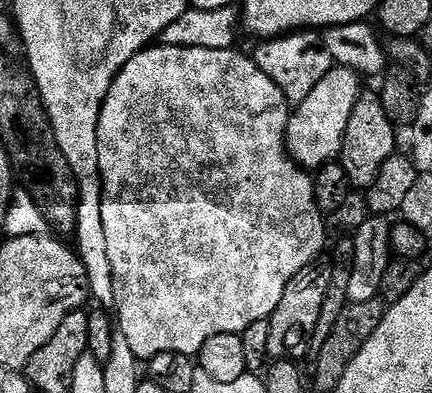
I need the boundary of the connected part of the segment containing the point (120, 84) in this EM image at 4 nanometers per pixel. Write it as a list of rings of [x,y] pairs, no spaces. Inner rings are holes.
[[[149,46],[144,51],[139,52],[114,78],[110,90],[104,99],[104,105],[98,118],[98,170],[100,171],[100,181],[102,182],[102,227],[106,229],[106,254],[110,254],[110,270],[114,270],[114,320],[118,325],[119,335],[130,342],[130,350],[141,362],[147,362],[152,357],[163,352],[181,352],[187,356],[195,357],[202,350],[202,346],[210,338],[218,334],[243,334],[254,322],[267,320],[274,314],[278,302],[282,302],[282,294],[286,294],[286,286],[298,270],[302,270],[307,264],[312,263],[321,255],[320,251],[324,248],[324,220],[325,213],[320,211],[318,202],[314,198],[314,186],[312,185],[312,176],[305,169],[301,168],[291,156],[288,155],[288,146],[286,137],[288,135],[288,118],[290,115],[290,105],[288,99],[258,70],[255,59],[251,55],[243,56],[236,52],[235,47],[226,50],[206,50],[205,48],[166,48],[163,46]]]

